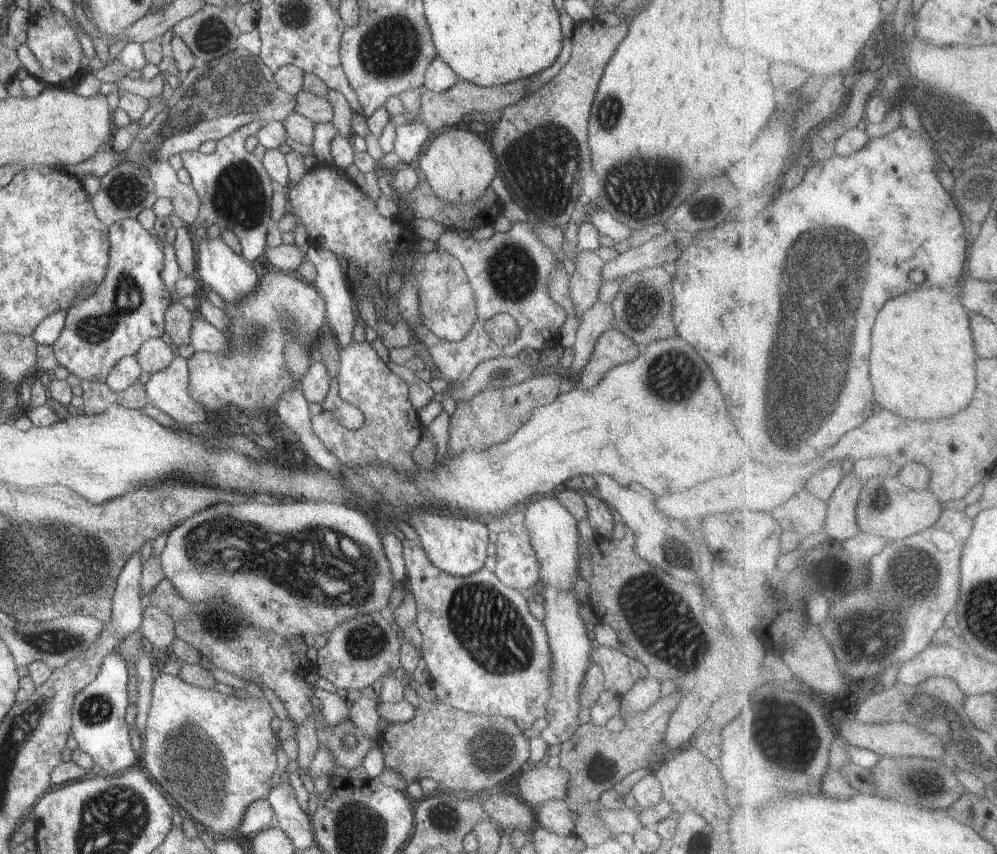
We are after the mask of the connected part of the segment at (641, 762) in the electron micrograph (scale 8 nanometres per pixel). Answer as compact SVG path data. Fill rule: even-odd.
M676 690L667 696L660 697L656 704L650 706L646 712L634 712L634 714L626 714L621 712L620 716L624 719L626 727L621 732L609 731L608 729L600 726L596 726L594 723L586 723L580 725L575 733L569 738L574 743L573 749L569 752L568 758L569 763L562 763L560 759L560 767L566 770L570 775L570 781L568 782L567 796L569 808L579 813L590 804L597 804L602 792L617 788L620 781L628 776L634 770L641 768L650 767L650 763L656 762L657 765L660 763L659 759L662 755L665 755L668 751L663 744L665 737L665 731L667 729L668 720L672 713L678 708L680 700L682 700L684 692L682 690Z

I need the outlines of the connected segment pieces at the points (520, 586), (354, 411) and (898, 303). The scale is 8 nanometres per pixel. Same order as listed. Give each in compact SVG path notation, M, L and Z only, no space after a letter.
M499 533L496 576L506 585L524 593L539 581L539 562L525 536Z
M331 378L331 389L326 400L321 404L324 411L331 412L335 419L344 428L350 430L359 429L365 421L363 412L353 404L347 403L339 395L339 382Z
M920 288L916 292L908 292L900 298L894 298L890 300L890 304L886 304L886 312L882 312L882 316L878 318L878 324L874 326L874 384L876 384L876 392L878 392L878 402L884 406L884 408L890 408L894 412L900 412L902 416L906 418L920 418L920 420L936 420L936 418L948 418L948 416L954 416L962 410L966 410L974 396L976 396L976 390L978 390L978 368L976 368L976 362L980 358L978 352L976 352L975 332L973 329L973 322L971 314L968 314L962 298L954 292L948 292L946 288Z

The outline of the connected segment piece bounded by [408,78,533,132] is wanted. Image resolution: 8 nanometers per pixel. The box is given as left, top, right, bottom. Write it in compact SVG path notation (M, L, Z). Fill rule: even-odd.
M520 79L511 83L499 87L481 87L472 84L468 81L459 80L448 91L441 93L435 93L424 89L419 94L418 106L420 106L419 112L414 114L414 118L409 116L409 120L421 122L425 127L428 127L431 132L434 130L442 130L442 128L448 128L448 126L456 127L458 122L462 119L462 116L466 114L472 114L473 112L489 113L494 111L502 111L507 106L516 105L519 101L522 101L529 91L528 84L531 80Z

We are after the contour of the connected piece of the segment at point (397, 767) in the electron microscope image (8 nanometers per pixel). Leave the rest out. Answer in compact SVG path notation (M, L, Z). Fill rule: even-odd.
M421 700L412 720L390 723L380 734L385 768L394 770L408 784L435 780L439 790L477 792L498 790L502 780L506 788L511 777L527 767L529 740L522 728L500 716L474 716L447 704Z

